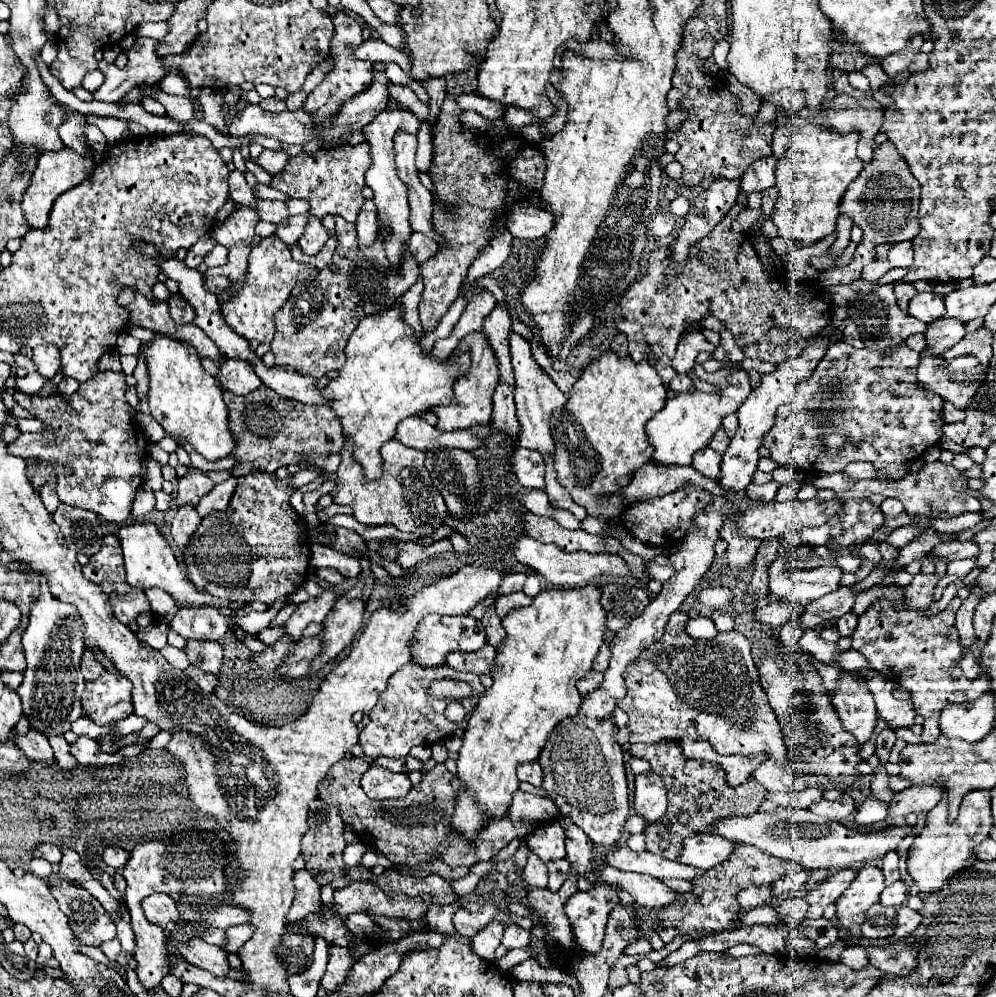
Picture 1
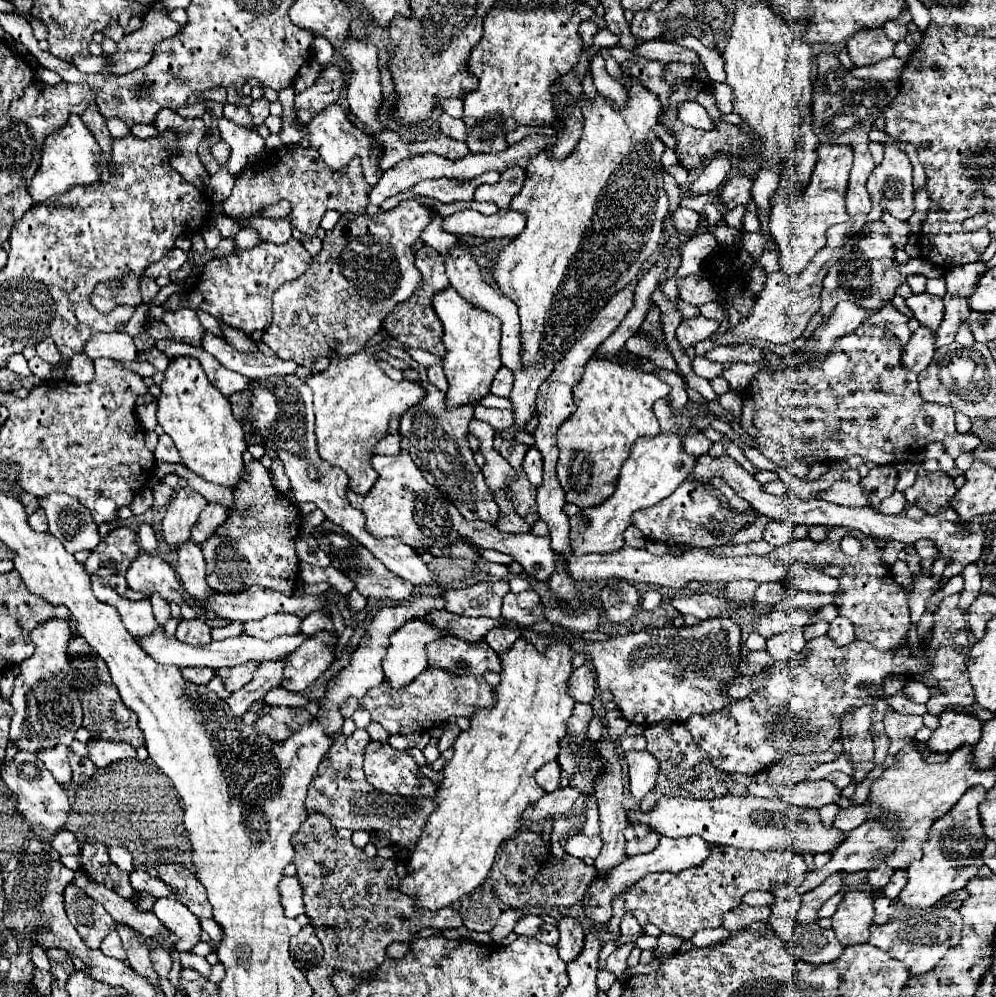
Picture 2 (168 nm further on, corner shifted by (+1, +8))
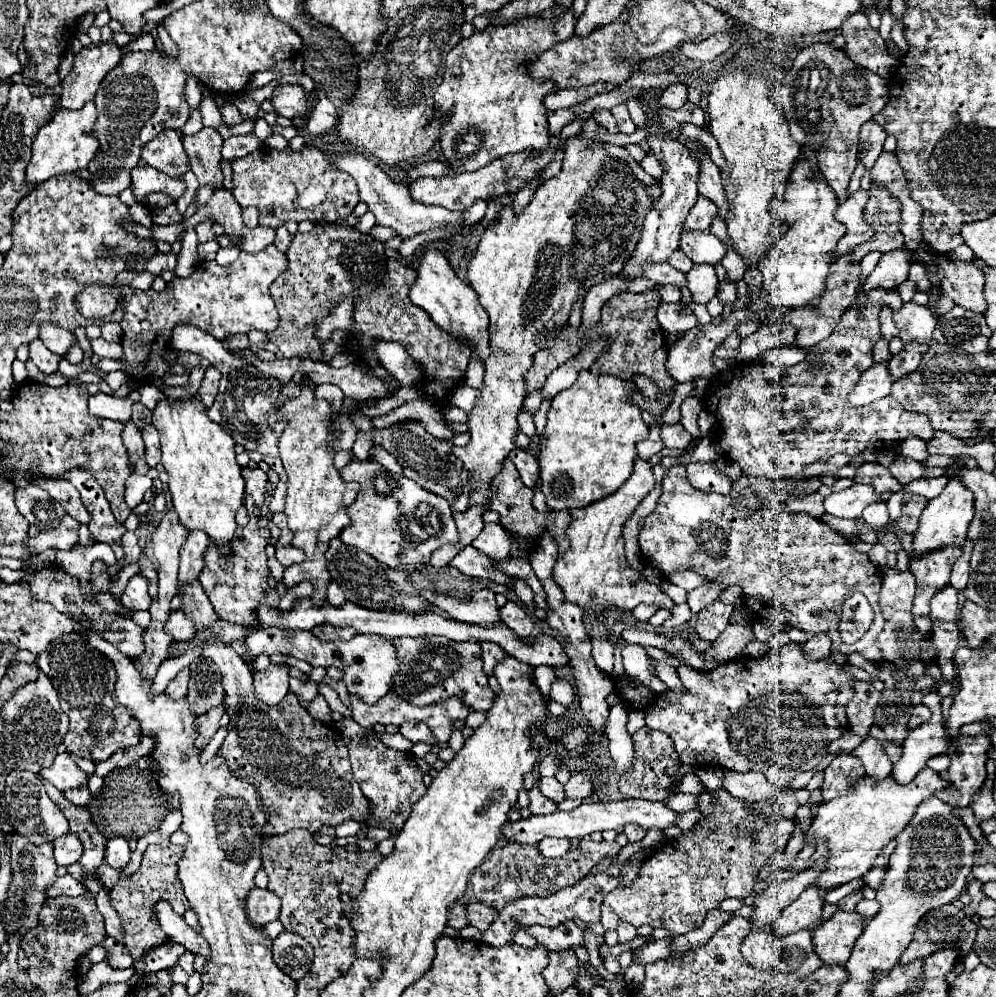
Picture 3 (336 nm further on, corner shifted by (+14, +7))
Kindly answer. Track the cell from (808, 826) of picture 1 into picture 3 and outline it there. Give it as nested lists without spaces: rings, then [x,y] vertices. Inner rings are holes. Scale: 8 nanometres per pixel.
[[[619,800],[619,802],[585,802],[575,810],[569,812],[553,812],[553,814],[545,814],[545,816],[529,816],[529,818],[521,818],[517,822],[509,822],[501,828],[501,840],[507,842],[519,842],[519,844],[537,844],[543,838],[551,836],[551,838],[583,838],[591,832],[597,830],[617,830],[623,828],[625,824],[633,822],[645,830],[651,828],[661,828],[667,830],[671,826],[675,826],[675,816],[677,812],[669,810],[663,802],[647,802],[647,800]]]

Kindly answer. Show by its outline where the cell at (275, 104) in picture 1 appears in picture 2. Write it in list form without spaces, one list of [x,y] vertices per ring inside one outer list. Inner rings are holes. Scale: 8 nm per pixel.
[[[266,97],[252,101],[252,105],[250,105],[250,113],[252,113],[252,121],[254,121],[256,127],[262,125],[264,119],[270,115],[270,113],[268,113],[268,107],[270,107],[270,101],[268,101]]]

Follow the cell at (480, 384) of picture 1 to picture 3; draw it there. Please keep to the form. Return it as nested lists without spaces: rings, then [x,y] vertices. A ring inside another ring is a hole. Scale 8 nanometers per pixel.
[[[427,246],[423,250],[423,254],[419,258],[419,266],[415,270],[417,270],[417,278],[409,290],[411,302],[415,306],[423,308],[451,336],[455,336],[455,338],[463,336],[463,338],[473,340],[477,346],[477,354],[483,360],[489,354],[489,334],[487,334],[489,318],[477,300],[477,292],[473,292],[471,286],[467,286],[463,280],[457,278],[457,274],[451,270],[447,258],[433,246]]]

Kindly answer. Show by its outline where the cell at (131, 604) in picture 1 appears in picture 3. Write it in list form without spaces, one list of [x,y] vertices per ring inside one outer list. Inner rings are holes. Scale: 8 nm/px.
[[[71,468],[65,474],[65,480],[69,480],[79,492],[81,492],[81,502],[85,510],[89,512],[89,532],[97,542],[107,542],[113,550],[117,560],[123,560],[123,548],[121,548],[121,536],[125,534],[125,526],[115,520],[111,514],[109,502],[103,496],[103,488],[89,476],[89,472]]]

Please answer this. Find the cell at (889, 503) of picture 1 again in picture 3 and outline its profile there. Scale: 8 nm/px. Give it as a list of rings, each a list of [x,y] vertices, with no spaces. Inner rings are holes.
[[[881,502],[881,504],[871,504],[869,508],[865,508],[865,512],[863,512],[863,520],[865,520],[869,526],[873,526],[875,530],[887,526],[887,524],[889,524],[887,504]]]

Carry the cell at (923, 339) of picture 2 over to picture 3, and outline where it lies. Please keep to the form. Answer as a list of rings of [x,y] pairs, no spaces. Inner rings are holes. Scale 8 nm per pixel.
[[[887,362],[879,364],[879,366],[871,366],[867,372],[861,374],[861,378],[857,380],[855,388],[849,392],[847,396],[847,404],[849,406],[867,406],[883,396],[891,394],[891,380],[889,380],[889,370],[887,370]]]

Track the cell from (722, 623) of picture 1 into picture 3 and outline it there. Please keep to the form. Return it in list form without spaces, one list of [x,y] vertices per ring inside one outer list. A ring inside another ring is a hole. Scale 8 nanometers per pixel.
[[[637,458],[633,474],[617,492],[585,508],[571,510],[573,524],[567,532],[571,548],[557,560],[553,568],[553,580],[563,590],[565,602],[577,604],[583,612],[591,616],[601,616],[605,610],[611,608],[631,612],[641,602],[659,604],[661,608],[669,610],[673,608],[673,600],[659,592],[655,584],[637,580],[637,572],[629,568],[623,554],[621,528],[625,520],[633,514],[635,506],[653,490],[653,484],[655,484],[653,470],[645,460]]]

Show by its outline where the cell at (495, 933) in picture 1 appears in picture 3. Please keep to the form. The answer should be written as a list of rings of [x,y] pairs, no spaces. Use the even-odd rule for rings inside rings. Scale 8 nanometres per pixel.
[[[613,864],[605,872],[601,872],[597,876],[589,876],[589,880],[583,878],[575,886],[563,888],[561,892],[557,892],[553,896],[547,896],[547,898],[527,898],[525,896],[525,898],[513,902],[513,904],[509,904],[509,908],[503,908],[499,912],[499,918],[483,932],[481,940],[489,946],[505,946],[505,944],[511,944],[511,938],[519,928],[527,928],[527,926],[533,926],[533,924],[555,928],[557,924],[561,924],[561,920],[575,920],[575,918],[581,918],[583,922],[599,922],[601,904],[603,904],[605,896],[613,888],[617,888],[621,870],[623,870],[623,866]]]

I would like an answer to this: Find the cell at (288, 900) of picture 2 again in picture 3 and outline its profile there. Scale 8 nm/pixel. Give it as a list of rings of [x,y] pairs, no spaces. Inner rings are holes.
[[[253,888],[247,898],[245,898],[245,914],[249,918],[249,922],[255,928],[265,926],[267,922],[277,920],[277,912],[281,908],[281,902],[277,900],[277,896],[273,896],[273,892],[269,890],[261,890],[261,888]]]

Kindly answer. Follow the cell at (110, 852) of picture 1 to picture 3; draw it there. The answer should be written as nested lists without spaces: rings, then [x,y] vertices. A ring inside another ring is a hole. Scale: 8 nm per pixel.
[[[113,836],[105,848],[105,860],[111,868],[125,868],[129,862],[129,842],[123,836]]]

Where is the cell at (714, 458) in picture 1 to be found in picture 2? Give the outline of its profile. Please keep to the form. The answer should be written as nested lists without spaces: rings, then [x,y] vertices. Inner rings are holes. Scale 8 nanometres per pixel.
[[[696,431],[694,435],[688,435],[688,437],[686,437],[684,447],[686,447],[686,453],[690,453],[690,455],[694,455],[694,457],[700,457],[700,455],[706,455],[706,453],[710,451],[712,441],[706,439],[700,431]]]

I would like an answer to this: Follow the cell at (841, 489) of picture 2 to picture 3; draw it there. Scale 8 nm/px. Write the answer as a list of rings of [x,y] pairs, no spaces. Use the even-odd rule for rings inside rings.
[[[853,484],[847,490],[835,492],[825,498],[825,512],[839,518],[859,518],[865,506],[879,502],[881,498],[869,484]]]

